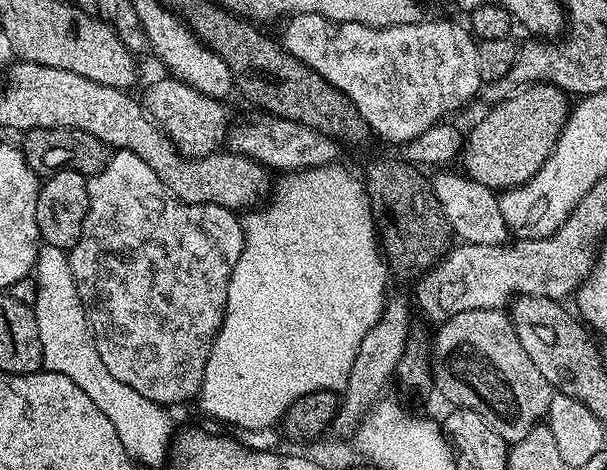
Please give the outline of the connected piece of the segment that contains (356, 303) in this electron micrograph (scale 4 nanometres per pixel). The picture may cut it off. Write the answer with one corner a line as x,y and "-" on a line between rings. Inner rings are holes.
339,165
292,170
276,177
266,205
242,215
243,251
231,273
227,289
227,312
223,315
223,323
209,352
209,360
205,364
203,389
199,391
197,399
197,405
209,417
216,418
227,426
236,426
239,430
263,430
274,422
276,425
282,419
283,413
298,400
301,394
318,390
342,391
347,385
347,376
353,368
353,360
357,356
361,340
383,315
384,305
389,298
387,295
389,271
387,262
381,257
380,236
373,232
376,221
371,211
371,199
365,193
364,183
360,179
358,182
345,167

